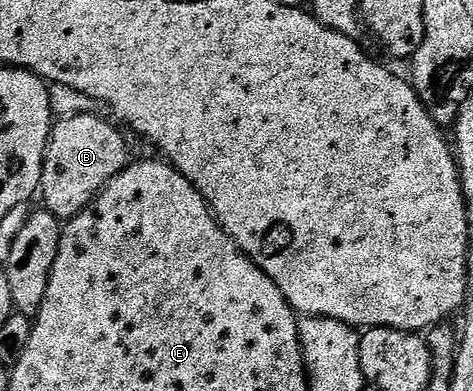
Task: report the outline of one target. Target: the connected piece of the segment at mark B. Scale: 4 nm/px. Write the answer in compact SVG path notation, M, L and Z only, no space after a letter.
M97 114L74 115L70 119L58 119L53 124L46 145L46 156L42 162L42 185L40 188L41 206L50 211L59 221L74 219L92 202L116 176L127 166L126 139L117 131L113 122L97 119Z

